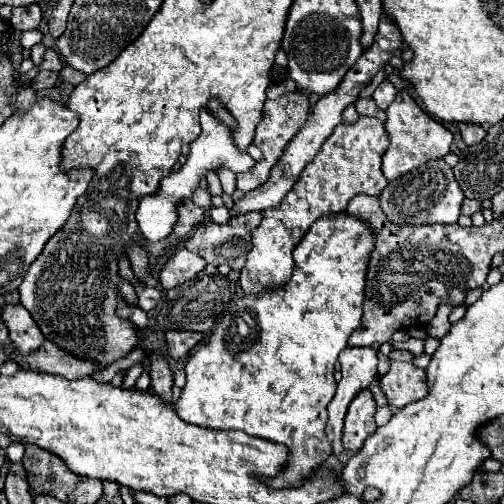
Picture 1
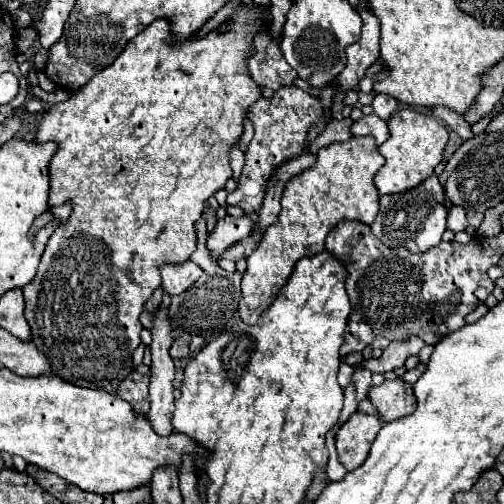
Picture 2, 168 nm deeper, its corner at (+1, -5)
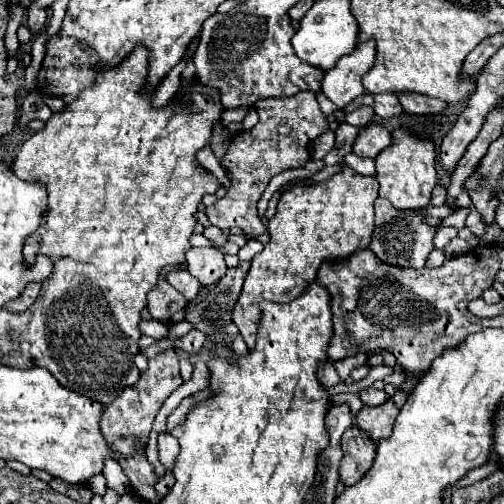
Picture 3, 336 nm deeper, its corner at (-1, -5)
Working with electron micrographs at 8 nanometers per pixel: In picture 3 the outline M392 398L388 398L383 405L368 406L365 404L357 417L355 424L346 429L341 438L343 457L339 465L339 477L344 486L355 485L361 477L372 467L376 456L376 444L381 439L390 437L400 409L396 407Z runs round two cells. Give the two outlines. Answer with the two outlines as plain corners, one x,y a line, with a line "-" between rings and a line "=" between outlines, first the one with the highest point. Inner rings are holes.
388,398
386,402
383,402
383,405
377,406
365,404
355,417
355,425
358,425
359,429
365,429
372,441
378,442
392,434
400,414
400,409
392,400
392,398
=
352,424
346,429
341,438
343,457
339,465
339,477
344,486
355,485
372,467
376,444
358,425

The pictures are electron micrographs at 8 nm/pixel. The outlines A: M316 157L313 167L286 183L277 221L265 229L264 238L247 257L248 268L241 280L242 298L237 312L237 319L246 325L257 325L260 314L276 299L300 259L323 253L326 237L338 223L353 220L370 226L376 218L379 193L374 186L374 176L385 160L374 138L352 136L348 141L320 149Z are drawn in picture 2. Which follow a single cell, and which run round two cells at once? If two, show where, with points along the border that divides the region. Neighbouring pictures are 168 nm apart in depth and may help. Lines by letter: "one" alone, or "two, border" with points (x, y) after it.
A: one

